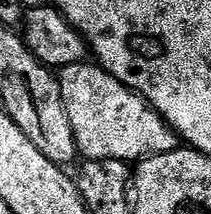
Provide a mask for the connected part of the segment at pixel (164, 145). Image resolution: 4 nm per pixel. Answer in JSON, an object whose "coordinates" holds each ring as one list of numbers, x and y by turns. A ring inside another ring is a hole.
{"coordinates":[[96,62,60,68,59,82,78,152,85,159,122,159,133,165,149,155,177,150,179,136,168,121,142,95,115,81]]}

